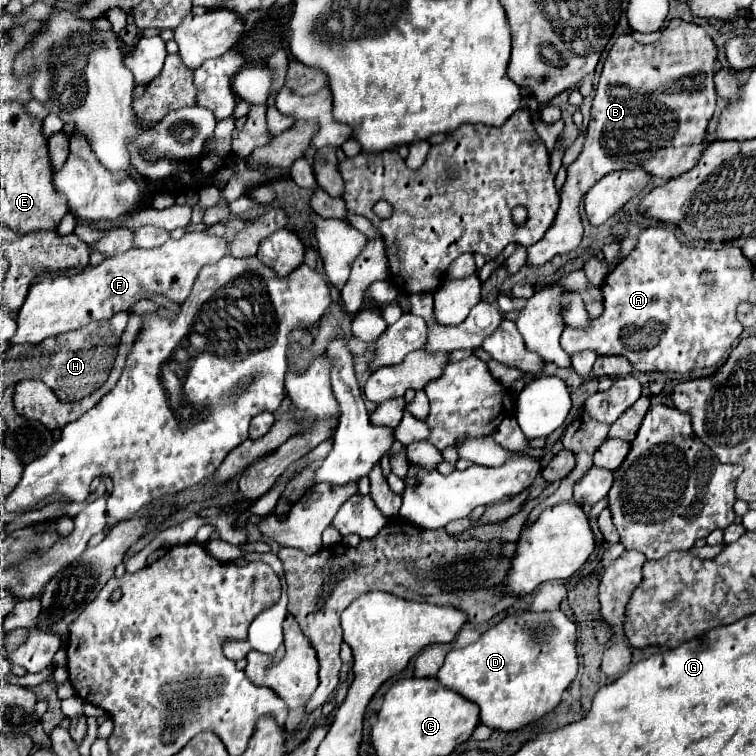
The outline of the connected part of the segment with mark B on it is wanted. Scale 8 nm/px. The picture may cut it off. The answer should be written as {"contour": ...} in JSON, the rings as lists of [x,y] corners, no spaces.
{"contour":[[[672,20],[666,30],[662,30],[662,38],[656,44],[642,46],[638,44],[632,34],[624,34],[616,38],[614,46],[610,48],[608,58],[604,60],[604,70],[600,76],[600,84],[596,88],[596,96],[592,102],[592,118],[588,136],[584,142],[584,150],[576,162],[568,166],[566,184],[560,190],[560,210],[556,216],[554,226],[548,234],[534,246],[526,250],[526,264],[528,266],[544,266],[552,256],[566,254],[578,248],[582,240],[582,220],[578,214],[578,206],[582,196],[596,184],[600,178],[614,170],[632,170],[640,166],[652,176],[662,180],[676,178],[696,166],[700,160],[706,142],[706,128],[714,116],[716,108],[716,90],[714,90],[714,62],[716,62],[716,46],[712,38],[704,32],[702,26],[684,20]]]}

